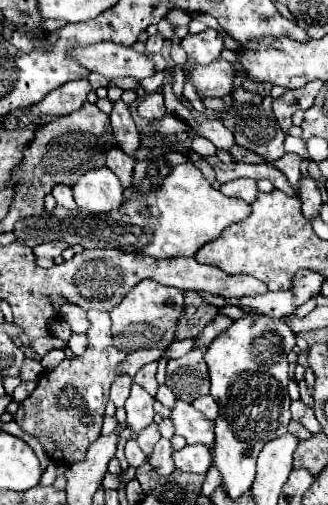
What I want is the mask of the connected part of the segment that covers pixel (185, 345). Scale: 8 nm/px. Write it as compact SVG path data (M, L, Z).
M195 336L195 338L185 338L185 340L175 340L175 342L167 348L167 352L165 352L163 356L165 356L165 358L179 358L179 356L187 354L187 352L195 346L197 340L199 340L199 336Z

